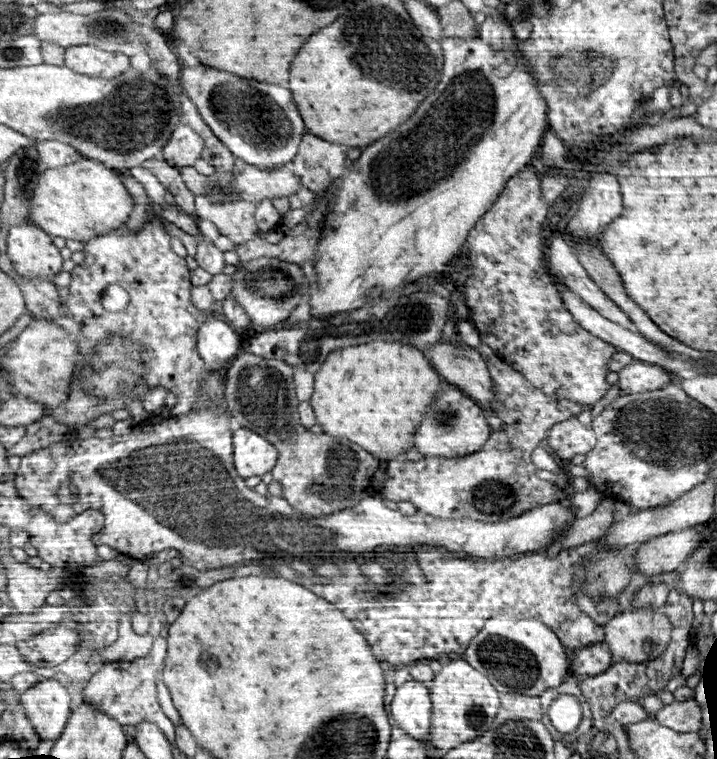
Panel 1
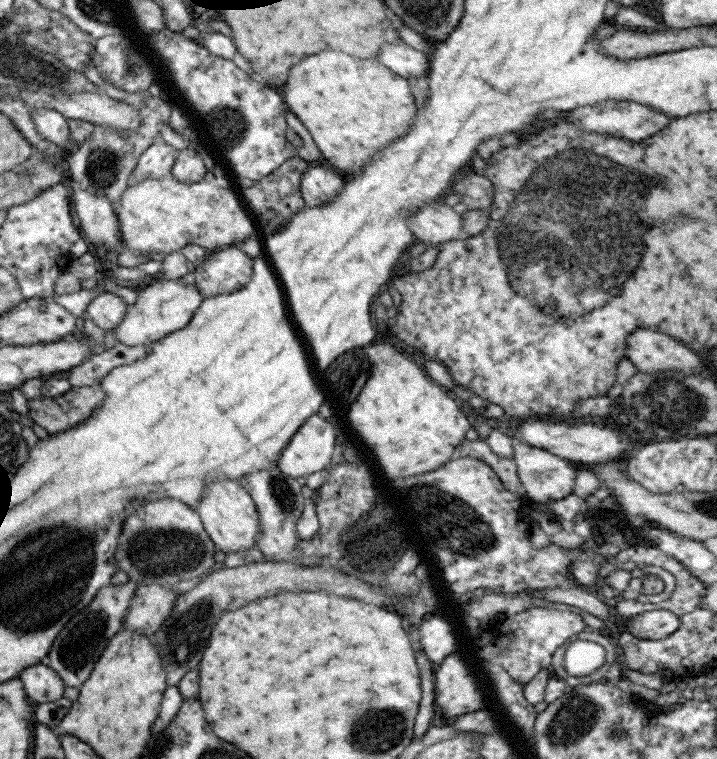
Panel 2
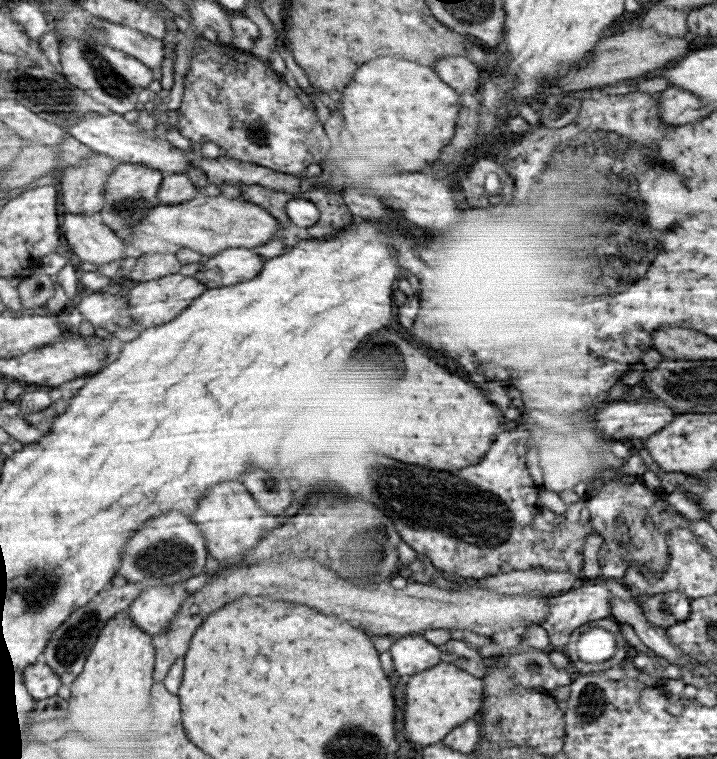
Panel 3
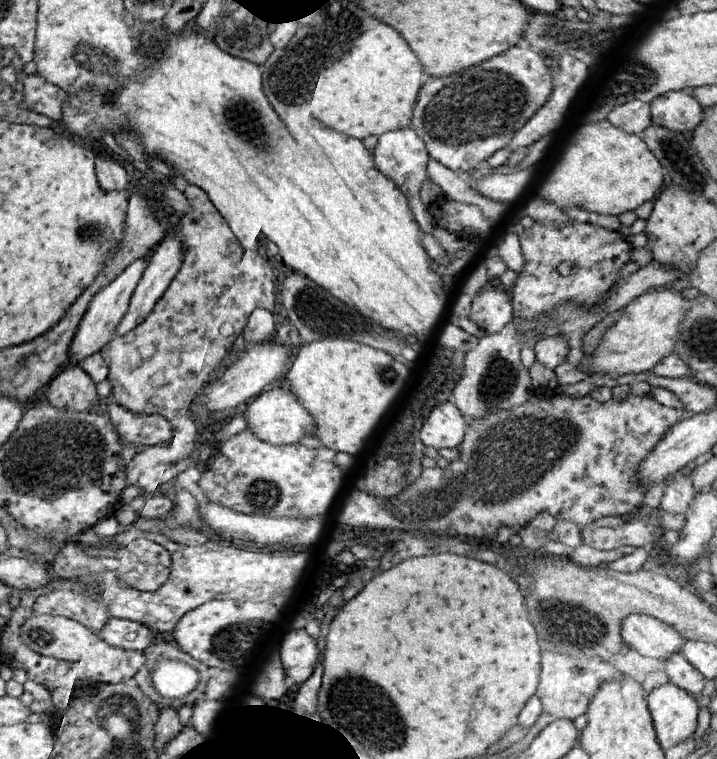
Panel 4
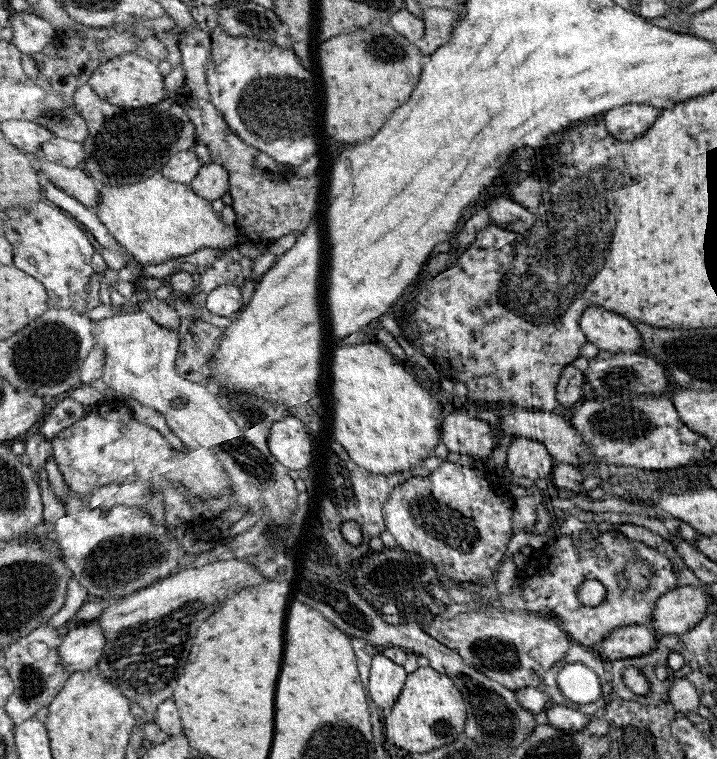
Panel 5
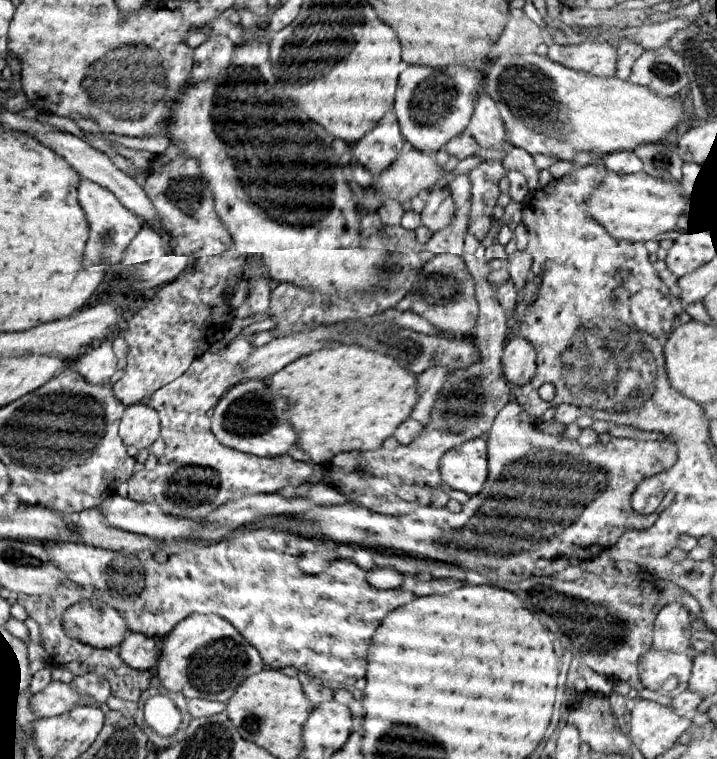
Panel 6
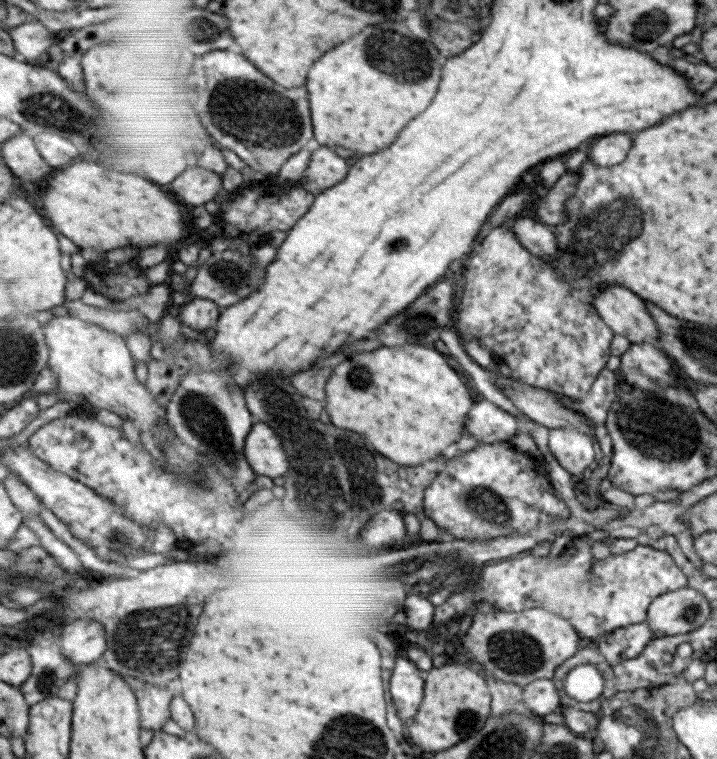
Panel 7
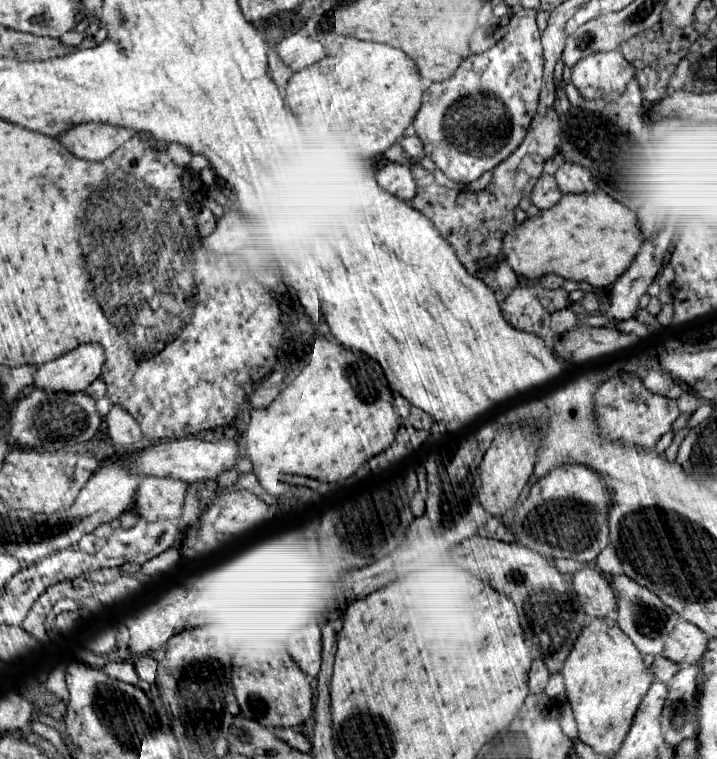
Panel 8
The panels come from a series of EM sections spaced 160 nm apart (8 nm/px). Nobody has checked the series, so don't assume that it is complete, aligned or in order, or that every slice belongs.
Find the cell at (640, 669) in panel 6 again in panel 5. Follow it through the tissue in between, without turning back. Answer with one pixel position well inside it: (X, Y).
(81, 650)

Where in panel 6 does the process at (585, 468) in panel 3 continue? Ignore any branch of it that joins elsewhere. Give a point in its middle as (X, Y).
(138, 426)

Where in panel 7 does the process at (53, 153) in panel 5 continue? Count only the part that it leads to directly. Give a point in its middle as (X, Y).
(57, 152)

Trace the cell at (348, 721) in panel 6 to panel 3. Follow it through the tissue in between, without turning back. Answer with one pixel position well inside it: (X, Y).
(411, 655)

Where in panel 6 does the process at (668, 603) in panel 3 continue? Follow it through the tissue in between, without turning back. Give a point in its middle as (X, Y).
(140, 652)

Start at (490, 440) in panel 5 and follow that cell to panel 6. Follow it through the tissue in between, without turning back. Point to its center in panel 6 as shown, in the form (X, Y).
(246, 417)

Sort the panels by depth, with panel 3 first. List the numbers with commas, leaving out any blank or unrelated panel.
3, 2, 8, 5, 7, 4, 1, 6

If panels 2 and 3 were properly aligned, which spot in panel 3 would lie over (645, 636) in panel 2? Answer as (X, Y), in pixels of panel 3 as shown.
(650, 628)

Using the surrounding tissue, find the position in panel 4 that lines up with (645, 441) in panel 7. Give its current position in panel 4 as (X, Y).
(67, 471)

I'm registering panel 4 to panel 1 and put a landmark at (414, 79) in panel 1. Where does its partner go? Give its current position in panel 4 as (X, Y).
(287, 94)

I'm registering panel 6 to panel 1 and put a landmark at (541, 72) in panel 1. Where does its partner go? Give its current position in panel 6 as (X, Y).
(158, 72)

